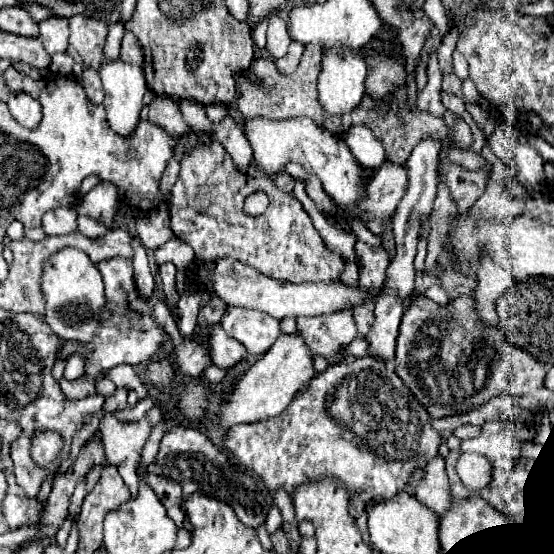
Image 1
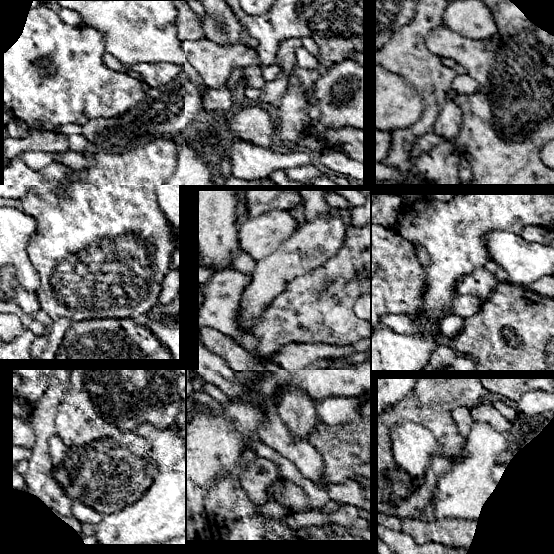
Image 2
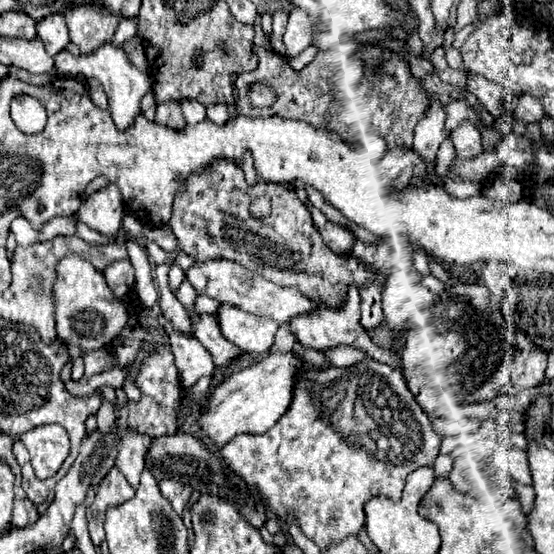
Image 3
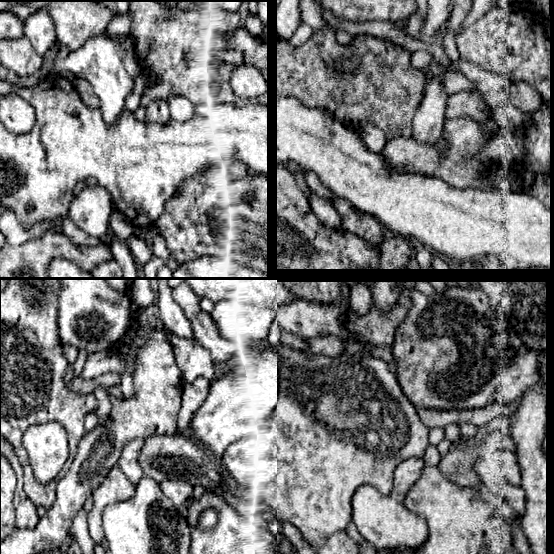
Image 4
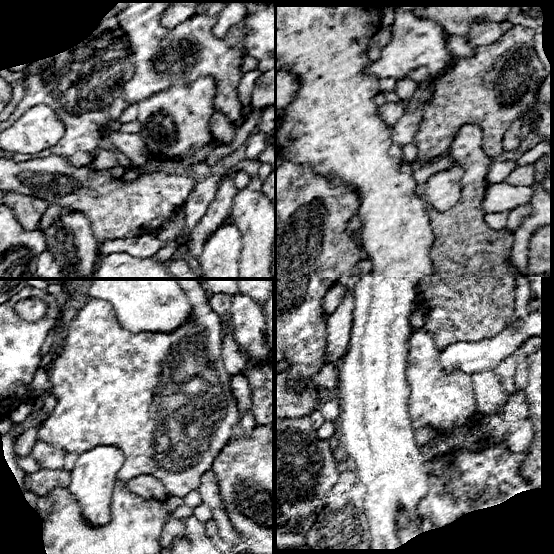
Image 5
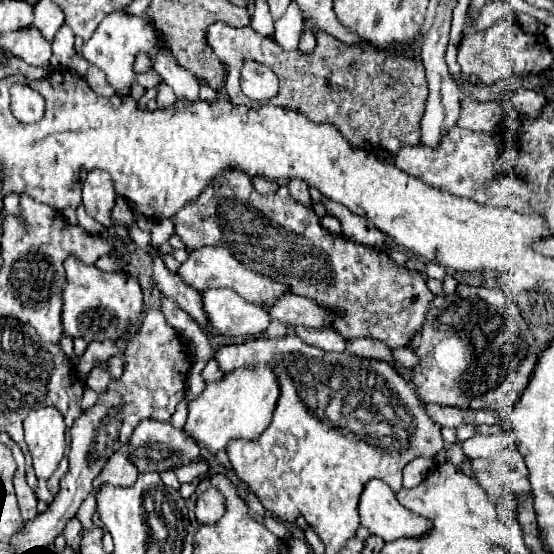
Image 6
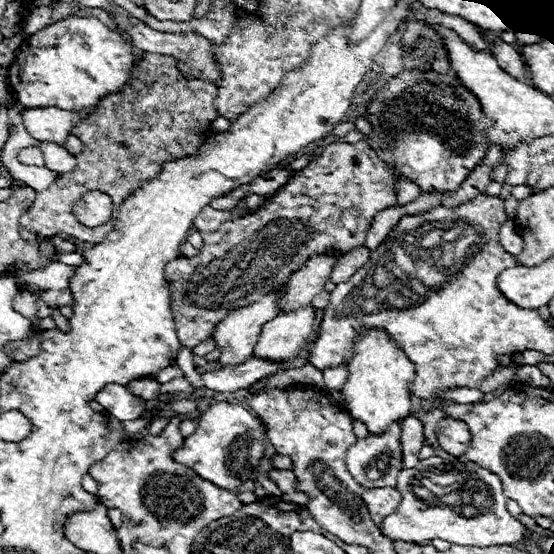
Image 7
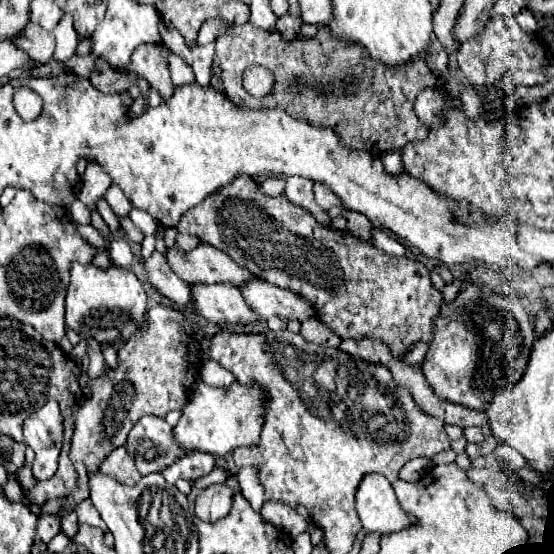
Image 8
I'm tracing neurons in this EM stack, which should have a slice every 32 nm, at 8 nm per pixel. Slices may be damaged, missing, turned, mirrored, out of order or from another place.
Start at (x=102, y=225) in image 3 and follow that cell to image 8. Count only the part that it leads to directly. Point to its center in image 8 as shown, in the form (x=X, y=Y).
(x=95, y=185)

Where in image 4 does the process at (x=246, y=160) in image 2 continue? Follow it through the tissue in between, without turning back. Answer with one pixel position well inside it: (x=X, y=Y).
(x=194, y=362)

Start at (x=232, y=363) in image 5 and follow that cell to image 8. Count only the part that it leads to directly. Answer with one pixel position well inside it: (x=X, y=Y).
(x=312, y=330)

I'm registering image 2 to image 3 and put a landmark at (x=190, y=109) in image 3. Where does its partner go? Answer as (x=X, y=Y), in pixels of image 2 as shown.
(x=474, y=306)

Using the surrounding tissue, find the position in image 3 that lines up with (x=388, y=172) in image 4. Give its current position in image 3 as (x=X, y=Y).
(x=389, y=180)

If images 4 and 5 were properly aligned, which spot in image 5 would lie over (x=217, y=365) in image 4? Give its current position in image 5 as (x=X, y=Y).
(x=176, y=255)

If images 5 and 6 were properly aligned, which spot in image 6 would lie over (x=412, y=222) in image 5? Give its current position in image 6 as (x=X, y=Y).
(x=276, y=124)

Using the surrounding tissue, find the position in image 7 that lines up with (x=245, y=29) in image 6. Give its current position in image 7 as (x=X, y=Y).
(x=40, y=197)

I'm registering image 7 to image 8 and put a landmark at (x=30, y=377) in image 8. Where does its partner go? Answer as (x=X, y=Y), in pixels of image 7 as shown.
(x=259, y=543)

